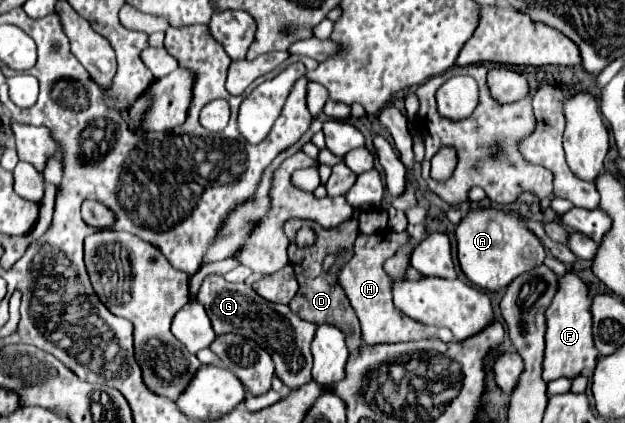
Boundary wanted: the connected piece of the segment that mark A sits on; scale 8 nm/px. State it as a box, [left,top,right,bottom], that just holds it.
[456,210,546,292]

